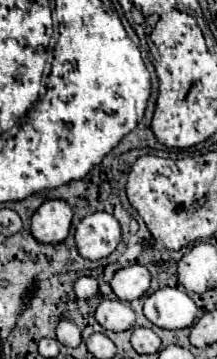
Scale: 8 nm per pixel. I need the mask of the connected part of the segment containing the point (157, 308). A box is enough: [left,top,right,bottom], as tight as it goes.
[143,287,197,329]

